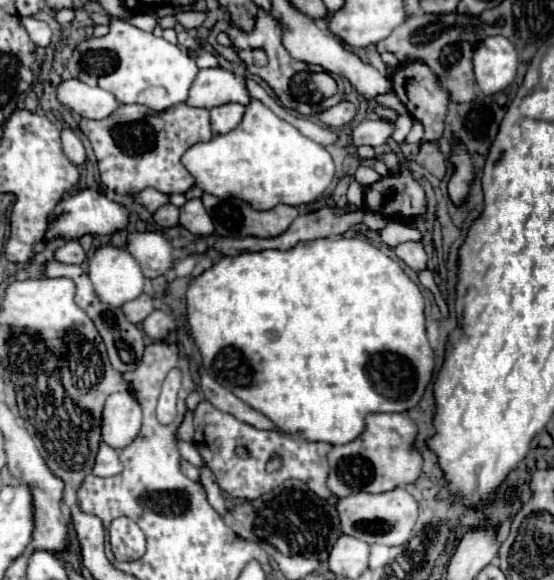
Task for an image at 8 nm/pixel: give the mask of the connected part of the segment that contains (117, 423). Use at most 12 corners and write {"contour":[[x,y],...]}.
{"contour":[[130,392],[108,396],[102,442],[122,450],[140,432],[142,410]]}

